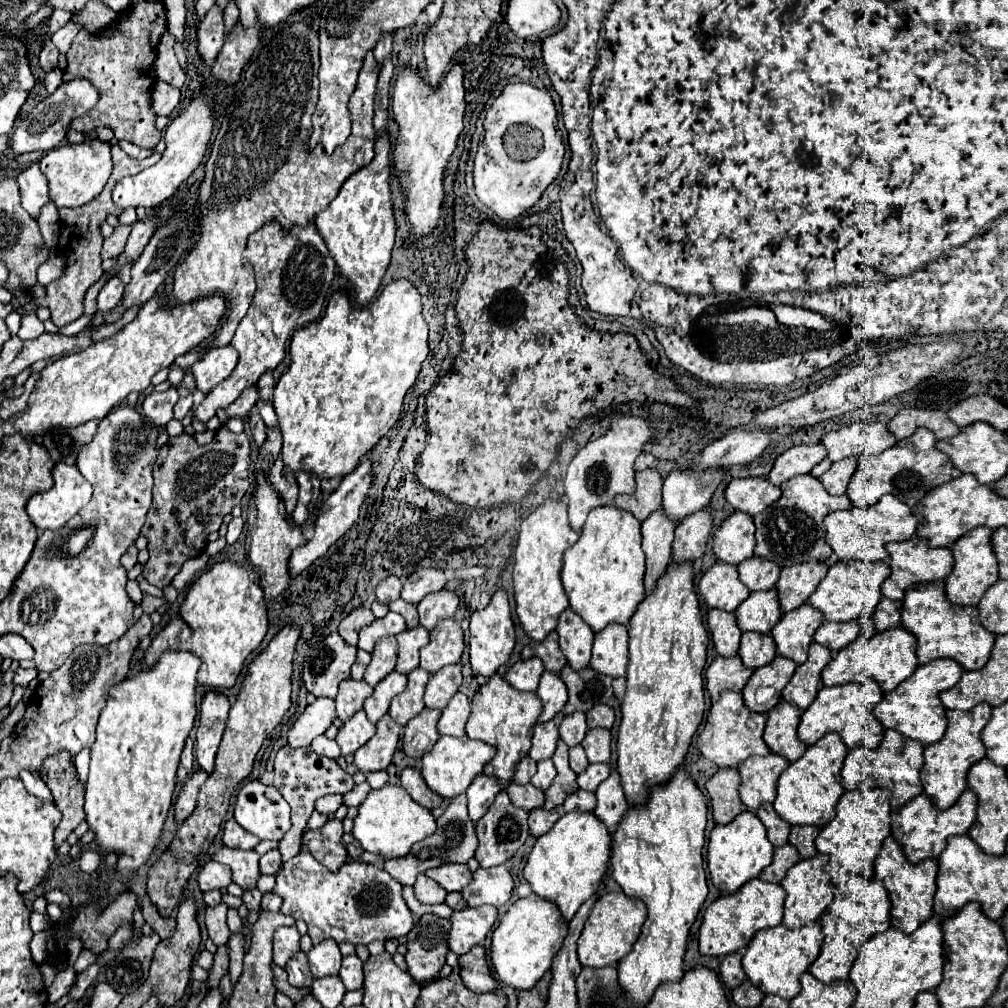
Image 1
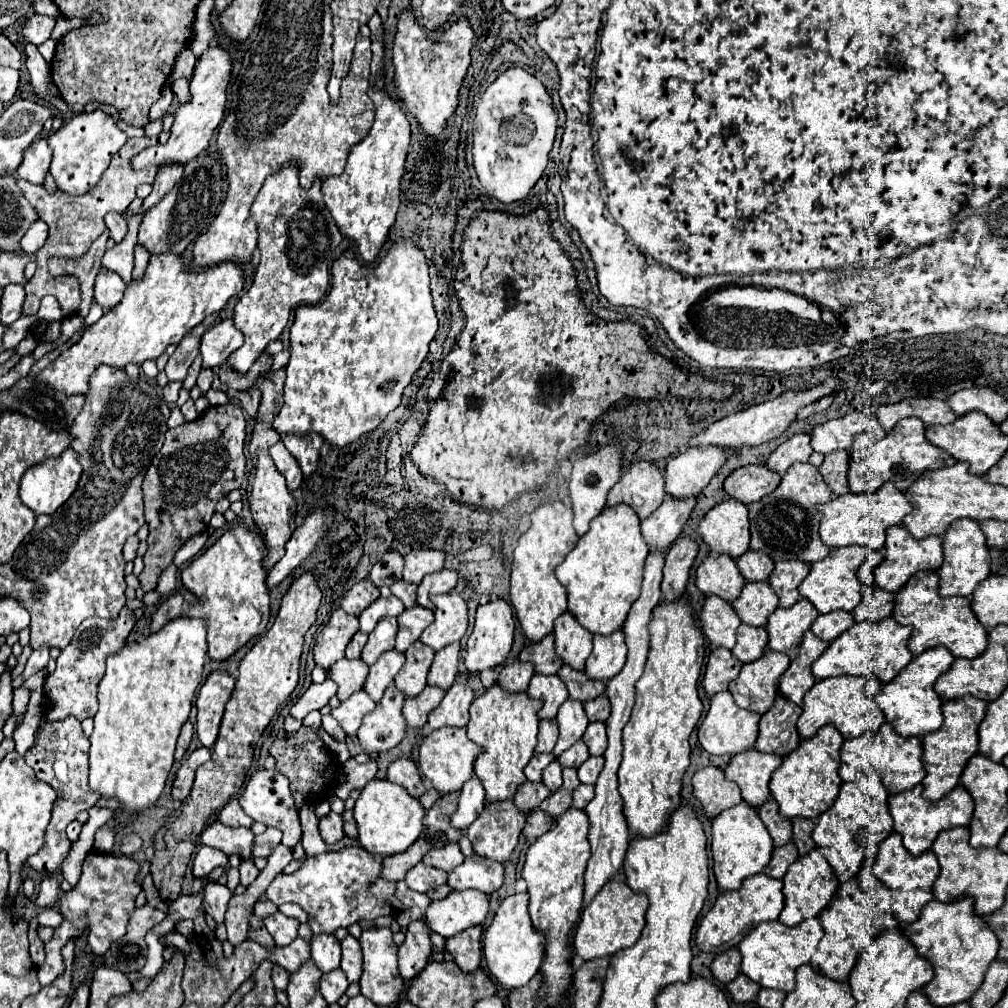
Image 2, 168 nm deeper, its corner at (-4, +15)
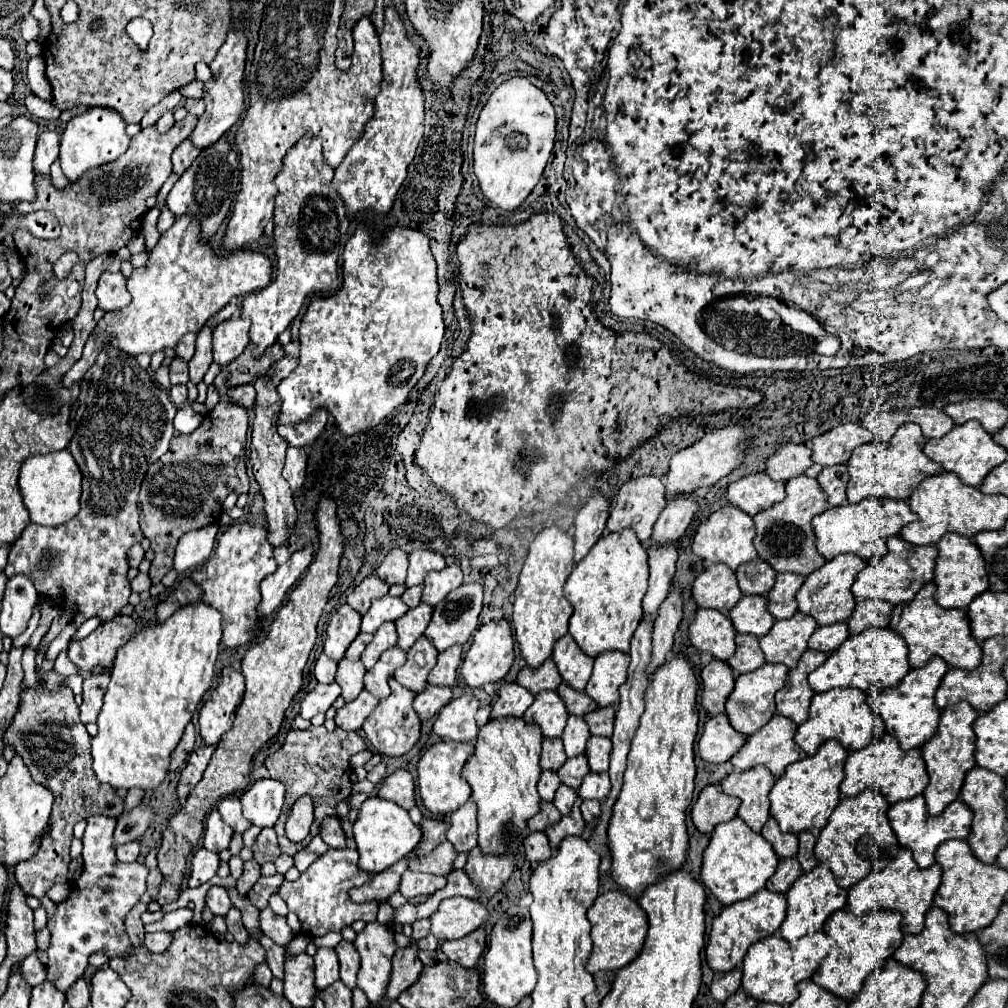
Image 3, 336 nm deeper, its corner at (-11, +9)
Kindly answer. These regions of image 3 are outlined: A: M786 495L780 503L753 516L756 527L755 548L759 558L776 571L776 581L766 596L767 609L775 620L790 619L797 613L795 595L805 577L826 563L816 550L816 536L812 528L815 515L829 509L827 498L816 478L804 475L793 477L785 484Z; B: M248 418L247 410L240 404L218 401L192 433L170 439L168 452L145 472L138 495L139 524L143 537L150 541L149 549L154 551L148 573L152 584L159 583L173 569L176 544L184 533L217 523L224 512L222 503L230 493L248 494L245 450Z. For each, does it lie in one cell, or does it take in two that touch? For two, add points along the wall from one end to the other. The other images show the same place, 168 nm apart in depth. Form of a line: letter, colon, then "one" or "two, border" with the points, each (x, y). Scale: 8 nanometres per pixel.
A: two, border (776, 573), (788, 571), (799, 573), (804, 577)
B: one

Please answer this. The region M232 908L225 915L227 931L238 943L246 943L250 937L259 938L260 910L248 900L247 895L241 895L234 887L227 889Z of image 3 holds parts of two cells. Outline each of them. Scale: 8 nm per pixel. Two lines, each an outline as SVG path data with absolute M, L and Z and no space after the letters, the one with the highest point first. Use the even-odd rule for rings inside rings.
M234 887L227 889L232 906L240 910L242 923L248 930L250 937L259 938L261 931L259 927L260 910L248 900L247 895L241 895Z
M232 906L225 915L225 923L227 931L233 935L233 939L238 943L246 943L250 938L250 934L244 924L242 923L240 910L236 909L236 906Z

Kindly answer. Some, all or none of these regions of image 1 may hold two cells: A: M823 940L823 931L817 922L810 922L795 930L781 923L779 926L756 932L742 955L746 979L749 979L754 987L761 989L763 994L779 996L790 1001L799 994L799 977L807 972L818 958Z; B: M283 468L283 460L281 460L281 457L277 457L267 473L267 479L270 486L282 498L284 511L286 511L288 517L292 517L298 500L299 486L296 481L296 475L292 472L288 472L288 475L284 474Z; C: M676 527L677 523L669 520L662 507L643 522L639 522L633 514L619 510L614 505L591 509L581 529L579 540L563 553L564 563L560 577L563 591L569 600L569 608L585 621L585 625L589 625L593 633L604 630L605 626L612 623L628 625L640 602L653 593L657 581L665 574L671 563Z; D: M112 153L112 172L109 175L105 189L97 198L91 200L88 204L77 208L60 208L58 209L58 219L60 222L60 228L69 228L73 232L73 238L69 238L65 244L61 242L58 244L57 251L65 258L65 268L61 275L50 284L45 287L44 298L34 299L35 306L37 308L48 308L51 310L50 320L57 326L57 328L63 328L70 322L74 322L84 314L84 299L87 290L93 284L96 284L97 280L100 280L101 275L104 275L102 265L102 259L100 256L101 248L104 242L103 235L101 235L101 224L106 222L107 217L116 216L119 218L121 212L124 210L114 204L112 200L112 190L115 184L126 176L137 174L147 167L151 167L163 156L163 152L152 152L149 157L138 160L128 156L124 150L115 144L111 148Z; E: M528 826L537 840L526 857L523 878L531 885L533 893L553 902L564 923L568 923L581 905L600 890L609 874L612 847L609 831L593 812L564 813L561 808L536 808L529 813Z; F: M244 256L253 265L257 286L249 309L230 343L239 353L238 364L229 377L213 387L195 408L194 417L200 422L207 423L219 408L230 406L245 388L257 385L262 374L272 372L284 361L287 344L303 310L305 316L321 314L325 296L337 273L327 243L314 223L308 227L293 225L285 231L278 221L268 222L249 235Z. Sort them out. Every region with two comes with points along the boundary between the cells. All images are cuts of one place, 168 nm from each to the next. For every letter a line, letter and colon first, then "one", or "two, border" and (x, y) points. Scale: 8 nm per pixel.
A: one
B: one
C: two, border (642, 522), (640, 531), (641, 549), (645, 556), (645, 597)
D: one
E: two, border (563, 812), (550, 828), (537, 838)
F: one

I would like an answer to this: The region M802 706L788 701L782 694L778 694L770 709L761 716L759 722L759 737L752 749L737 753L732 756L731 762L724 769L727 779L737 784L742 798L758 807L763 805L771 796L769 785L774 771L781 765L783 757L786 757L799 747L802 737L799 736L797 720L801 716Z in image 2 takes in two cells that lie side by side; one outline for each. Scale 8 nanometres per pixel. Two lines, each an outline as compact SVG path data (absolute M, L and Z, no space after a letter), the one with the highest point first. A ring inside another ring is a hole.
M779 693L770 709L761 716L759 737L754 749L763 753L776 753L781 757L797 749L802 741L797 729L801 712L802 706L788 701Z
M752 748L732 756L724 770L727 779L739 787L742 798L759 808L771 796L771 776L782 761L781 755Z

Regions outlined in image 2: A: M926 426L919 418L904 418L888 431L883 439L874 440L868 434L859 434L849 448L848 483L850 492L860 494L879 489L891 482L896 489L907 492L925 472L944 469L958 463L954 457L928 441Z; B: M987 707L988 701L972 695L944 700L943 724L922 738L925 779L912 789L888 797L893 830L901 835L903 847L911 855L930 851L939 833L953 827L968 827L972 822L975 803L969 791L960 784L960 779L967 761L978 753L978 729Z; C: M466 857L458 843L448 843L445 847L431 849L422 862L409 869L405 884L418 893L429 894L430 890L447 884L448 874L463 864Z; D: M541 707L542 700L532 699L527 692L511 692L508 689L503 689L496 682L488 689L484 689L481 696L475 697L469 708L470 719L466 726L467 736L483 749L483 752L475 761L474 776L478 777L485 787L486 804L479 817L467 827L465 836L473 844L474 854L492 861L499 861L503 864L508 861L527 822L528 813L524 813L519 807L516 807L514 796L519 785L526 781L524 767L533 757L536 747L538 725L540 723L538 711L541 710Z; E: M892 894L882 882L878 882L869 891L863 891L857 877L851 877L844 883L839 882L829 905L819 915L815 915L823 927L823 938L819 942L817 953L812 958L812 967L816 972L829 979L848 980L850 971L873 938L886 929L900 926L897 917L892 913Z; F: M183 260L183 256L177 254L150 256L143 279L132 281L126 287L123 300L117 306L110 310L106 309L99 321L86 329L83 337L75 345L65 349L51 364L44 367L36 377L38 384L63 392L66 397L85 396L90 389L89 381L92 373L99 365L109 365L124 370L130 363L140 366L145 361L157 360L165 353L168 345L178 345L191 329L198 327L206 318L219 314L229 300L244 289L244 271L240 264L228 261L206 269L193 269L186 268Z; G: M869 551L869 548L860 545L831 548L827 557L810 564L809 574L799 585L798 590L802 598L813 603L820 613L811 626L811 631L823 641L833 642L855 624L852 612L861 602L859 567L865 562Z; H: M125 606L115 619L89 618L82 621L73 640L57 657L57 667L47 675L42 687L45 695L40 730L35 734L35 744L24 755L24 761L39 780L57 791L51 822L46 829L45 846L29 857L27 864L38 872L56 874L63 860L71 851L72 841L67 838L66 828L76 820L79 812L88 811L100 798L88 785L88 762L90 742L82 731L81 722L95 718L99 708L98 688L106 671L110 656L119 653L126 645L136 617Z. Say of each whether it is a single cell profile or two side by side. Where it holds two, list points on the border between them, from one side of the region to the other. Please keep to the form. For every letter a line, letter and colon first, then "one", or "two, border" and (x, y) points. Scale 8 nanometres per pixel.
A: one
B: two, border (922, 783), (922, 794), (929, 800), (938, 800), (954, 786), (960, 784)
C: two, border (422, 862), (444, 870), (447, 874)
D: two, border (513, 798), (493, 800), (486, 804)
E: one
F: one
G: two, border (851, 612), (838, 609), (820, 614)
H: two, border (80, 722), (73, 716), (67, 716), (63, 720), (46, 723), (40, 728)

